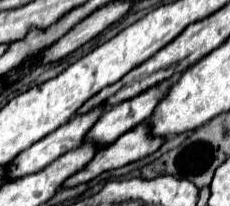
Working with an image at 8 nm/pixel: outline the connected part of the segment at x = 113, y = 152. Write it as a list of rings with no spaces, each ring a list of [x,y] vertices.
[[[139,125],[137,129],[121,135],[113,145],[97,151],[97,155],[81,171],[77,171],[77,175],[71,175],[63,183],[63,187],[75,187],[75,185],[87,183],[105,171],[135,163],[135,161],[151,155],[153,151],[157,151],[161,143],[163,143],[163,139],[149,135],[147,125]]]

